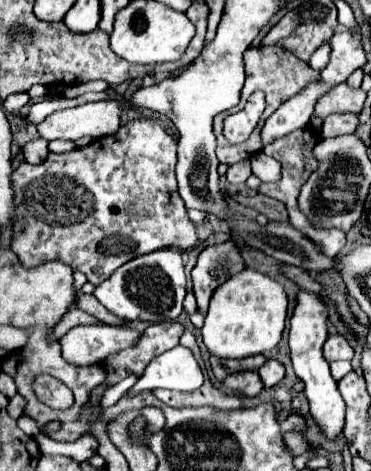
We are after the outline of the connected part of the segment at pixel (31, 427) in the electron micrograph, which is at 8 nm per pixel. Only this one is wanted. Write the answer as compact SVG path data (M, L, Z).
M22 414L20 418L17 420L17 424L19 428L30 437L35 437L40 433L38 425L36 424L36 421L32 420L32 418L26 415Z

